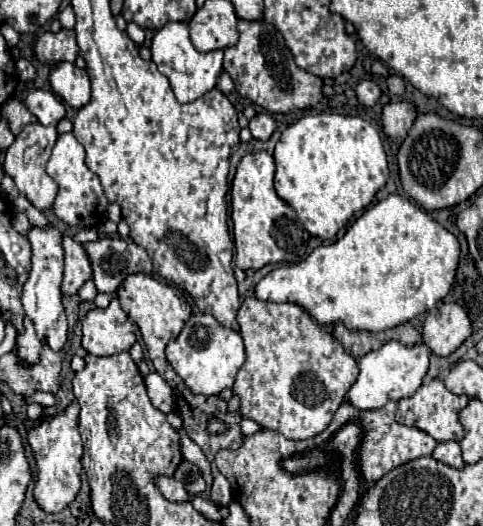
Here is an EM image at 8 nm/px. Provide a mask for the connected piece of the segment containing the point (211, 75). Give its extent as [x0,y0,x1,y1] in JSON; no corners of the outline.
[150,22,222,104]

